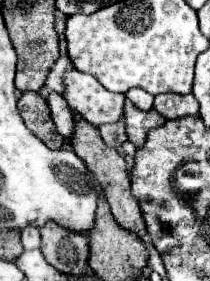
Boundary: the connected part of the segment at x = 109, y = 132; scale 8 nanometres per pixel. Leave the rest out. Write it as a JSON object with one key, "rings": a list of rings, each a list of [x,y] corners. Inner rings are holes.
{"rings":[[[120,118],[118,122],[112,122],[112,124],[102,124],[98,130],[100,130],[102,140],[112,148],[120,148],[120,144],[126,142],[126,122],[124,122],[124,118]]]}

